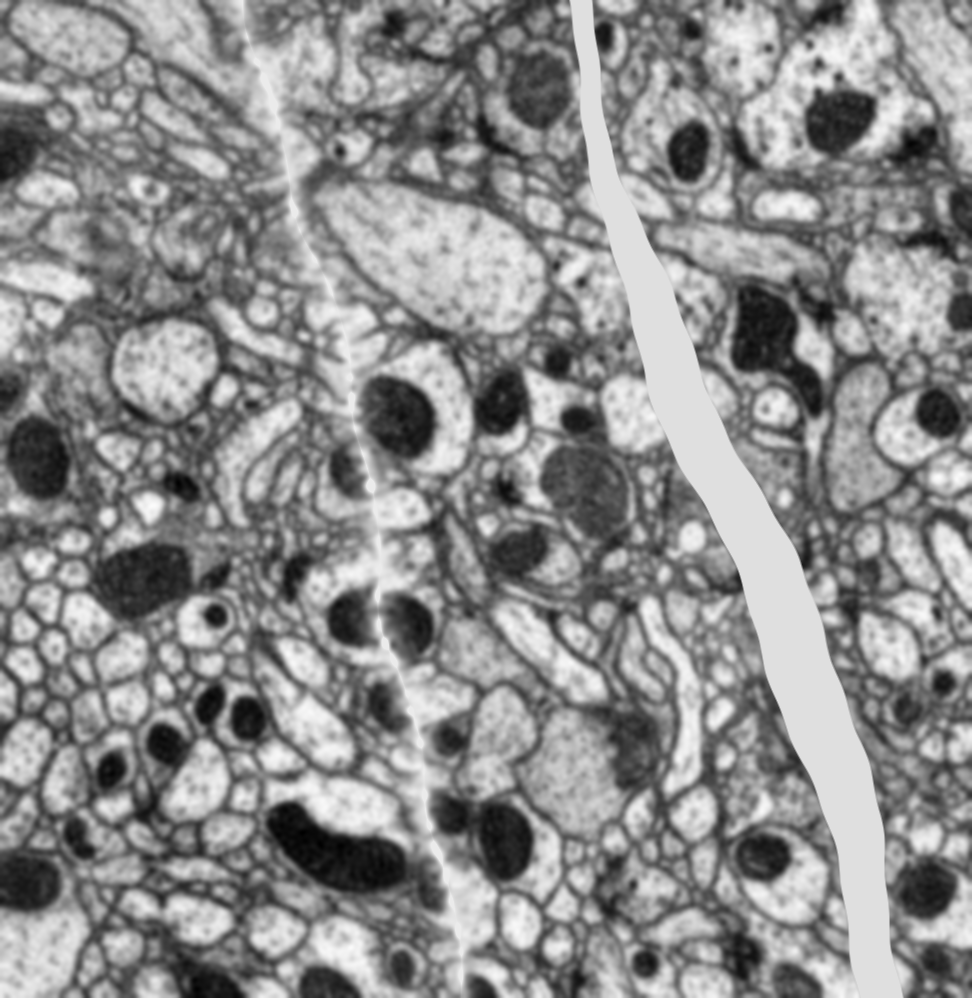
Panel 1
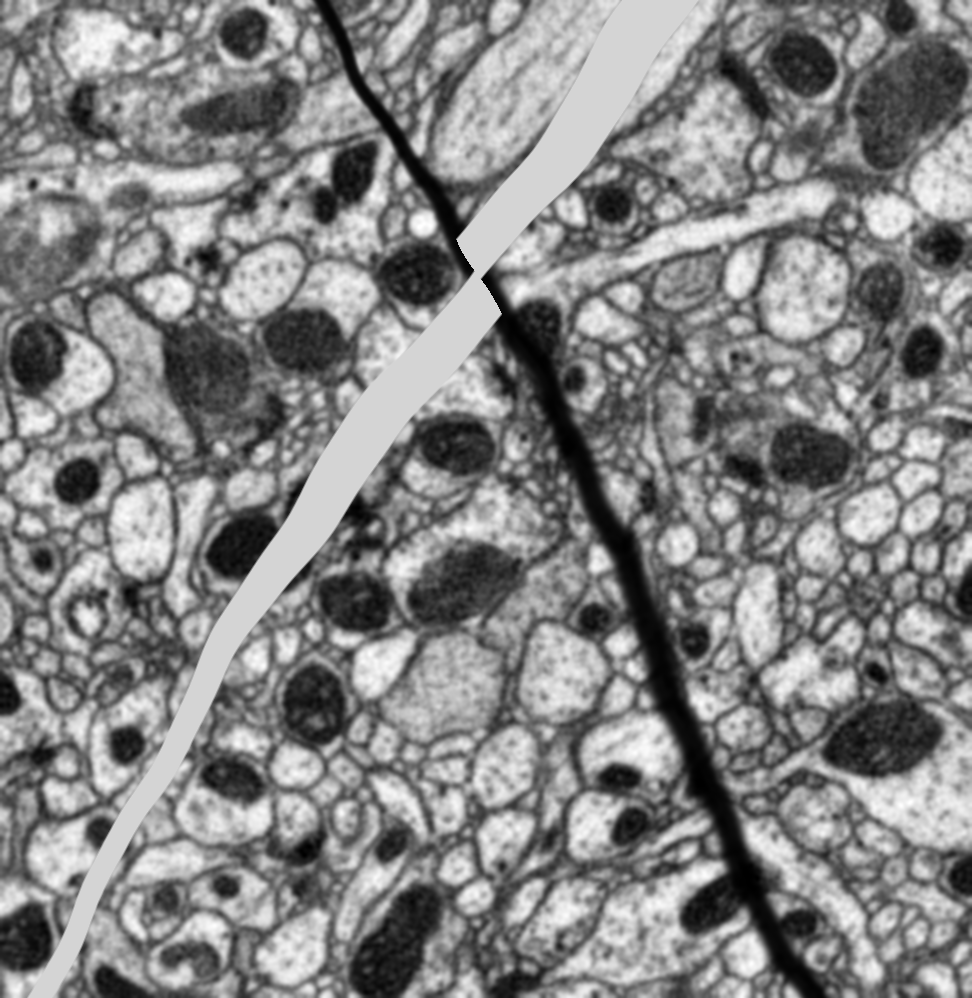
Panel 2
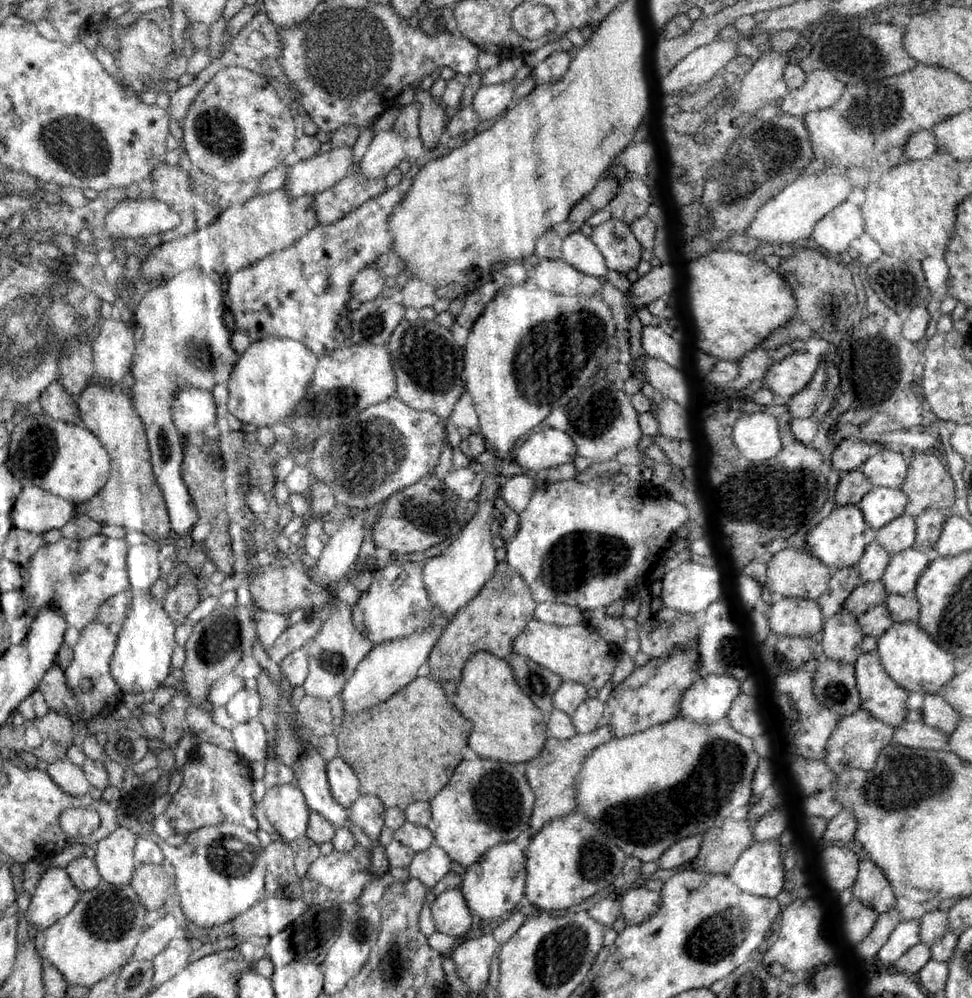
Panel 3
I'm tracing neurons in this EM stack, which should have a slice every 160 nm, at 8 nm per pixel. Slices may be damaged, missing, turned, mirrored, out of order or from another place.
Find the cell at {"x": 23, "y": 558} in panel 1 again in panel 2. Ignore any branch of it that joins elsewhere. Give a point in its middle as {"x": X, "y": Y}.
{"x": 921, "y": 443}

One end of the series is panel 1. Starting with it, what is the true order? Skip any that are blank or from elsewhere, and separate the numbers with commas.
1, 3, 2

